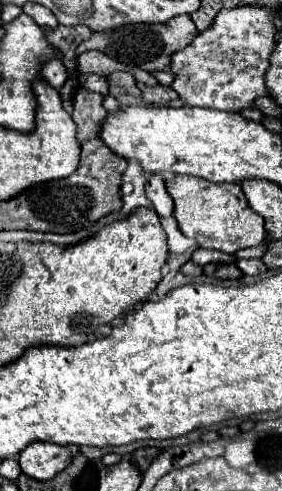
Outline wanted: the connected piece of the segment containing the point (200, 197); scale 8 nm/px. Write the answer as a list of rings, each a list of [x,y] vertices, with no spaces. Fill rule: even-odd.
[[[167,176],[165,184],[175,202],[175,220],[179,230],[187,238],[197,240],[201,248],[215,248],[233,254],[265,240],[263,218],[251,210],[239,184],[211,184],[197,176]]]

